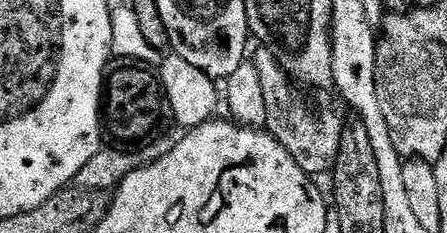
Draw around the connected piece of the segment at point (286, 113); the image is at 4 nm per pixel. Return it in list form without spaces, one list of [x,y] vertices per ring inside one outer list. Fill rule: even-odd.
[[[259,45],[250,56],[250,61],[258,71],[262,95],[265,101],[265,127],[270,136],[276,138],[293,161],[303,172],[311,176],[317,174],[329,175],[337,160],[345,119],[341,119],[336,112],[324,112],[319,114],[316,110],[308,109],[304,99],[298,94],[292,78],[276,59],[275,55],[266,47]],[[294,86],[294,87],[293,87]]]

